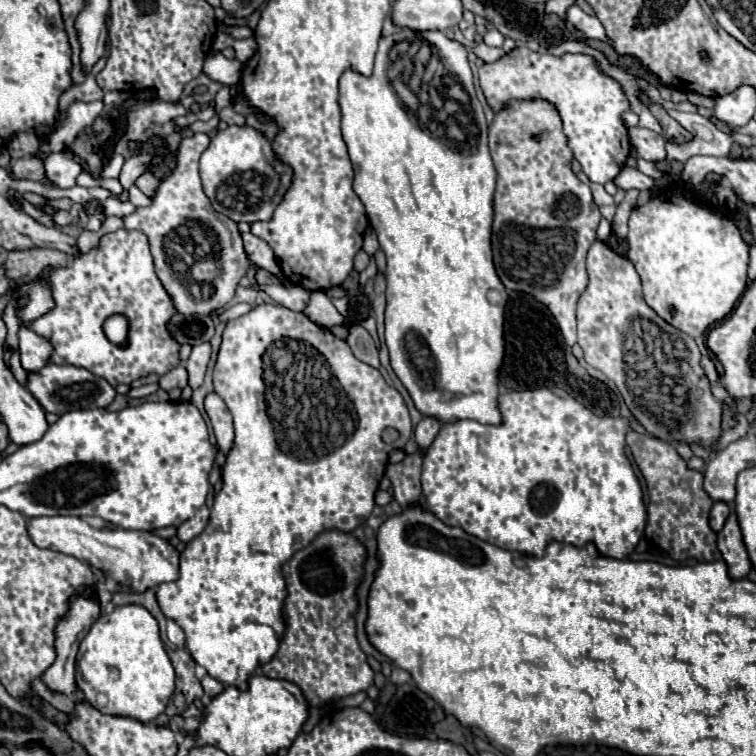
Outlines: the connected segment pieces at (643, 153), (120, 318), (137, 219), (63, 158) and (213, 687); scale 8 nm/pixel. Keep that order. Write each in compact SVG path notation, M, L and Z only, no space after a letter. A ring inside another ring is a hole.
M632 127L630 129L630 141L636 147L638 157L642 157L646 161L666 159L666 145L658 133L654 133L650 129L642 129L642 127Z
M110 315L104 321L102 329L104 329L104 335L108 337L110 343L114 343L114 345L126 345L128 343L130 325L128 325L128 319L124 315Z
M184 139L178 147L176 155L176 167L170 175L166 175L160 181L158 191L152 197L152 203L148 207L136 207L136 211L128 217L124 217L124 229L140 231L148 237L150 251L154 257L156 275L162 281L166 293L170 295L174 307L178 313L184 315L210 315L216 309L224 307L236 293L236 287L240 279L250 269L250 259L242 245L242 235L238 231L238 225L228 219L226 215L220 215L210 205L208 197L202 191L200 175L198 175L198 159L208 147L210 139Z
M60 151L60 153L48 155L44 165L46 165L48 179L52 179L52 183L56 183L62 189L74 187L76 177L84 171L82 163L74 161L74 153L70 153L70 151Z
M210 675L202 679L202 687L204 687L204 693L206 693L208 697L216 697L218 693L222 693L222 691L224 691L224 685L222 685L220 681L212 679Z

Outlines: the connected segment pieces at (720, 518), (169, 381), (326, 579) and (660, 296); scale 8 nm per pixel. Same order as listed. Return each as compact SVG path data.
M722 501L714 503L712 511L710 511L710 527L712 527L712 531L718 533L722 529L722 525L724 525L728 515L730 515L730 507L726 503L722 503Z
M178 365L160 377L160 387L164 391L170 391L174 387L186 387L186 385L188 385L188 371L184 365Z
M330 529L296 551L282 567L288 587L286 633L278 653L262 667L262 673L296 683L312 707L366 691L374 681L374 673L358 645L354 621L358 611L356 589L364 579L364 561L366 547L352 533Z
M682 195L652 197L646 205L632 211L628 221L628 253L626 257L636 267L642 279L644 301L672 327L690 337L700 337L714 323L722 321L746 291L746 269L750 261L750 247L742 239L727 211L719 212L692 198Z

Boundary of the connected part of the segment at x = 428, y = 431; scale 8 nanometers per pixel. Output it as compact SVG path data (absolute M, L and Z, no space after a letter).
M422 417L422 421L414 429L418 447L426 451L428 443L432 443L432 439L436 437L436 431L440 431L440 427L442 427L442 423L436 417Z

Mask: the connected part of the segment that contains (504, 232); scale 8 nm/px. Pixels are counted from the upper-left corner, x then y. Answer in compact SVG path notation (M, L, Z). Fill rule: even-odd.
M510 99L488 127L490 155L494 159L498 181L494 193L492 251L500 281L510 291L522 291L546 305L560 325L566 345L576 343L576 303L588 285L586 253L596 239L600 211L592 199L590 187L572 173L572 149L562 131L558 109L546 99Z

